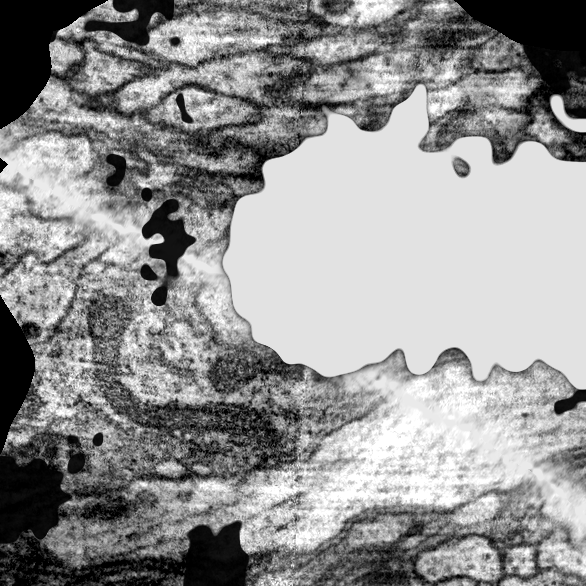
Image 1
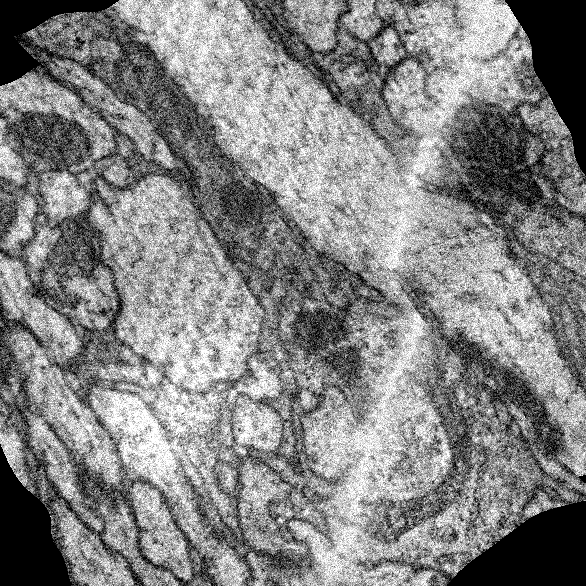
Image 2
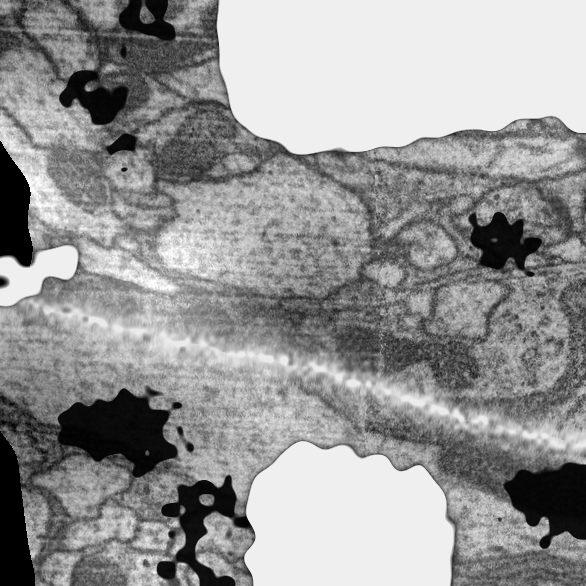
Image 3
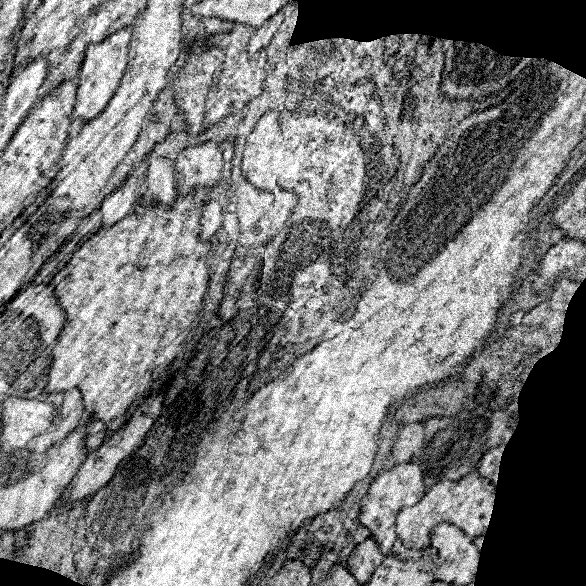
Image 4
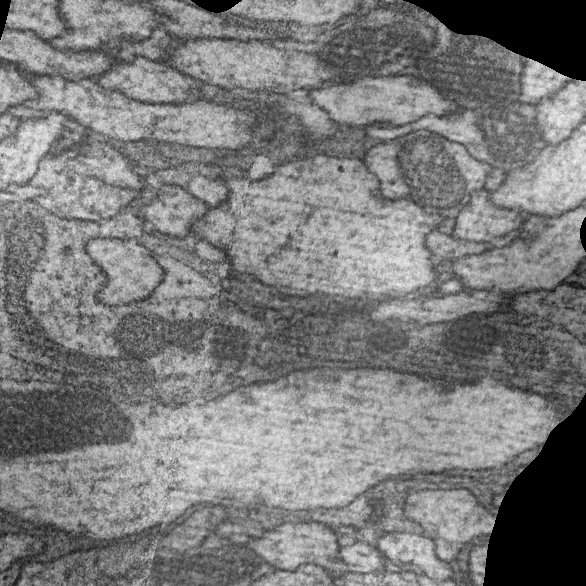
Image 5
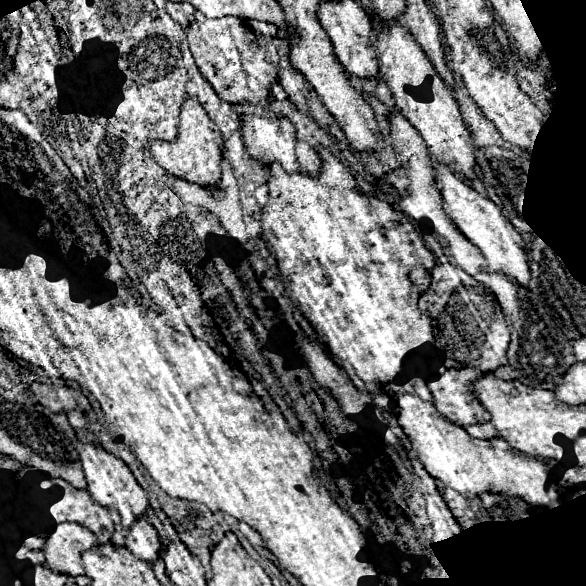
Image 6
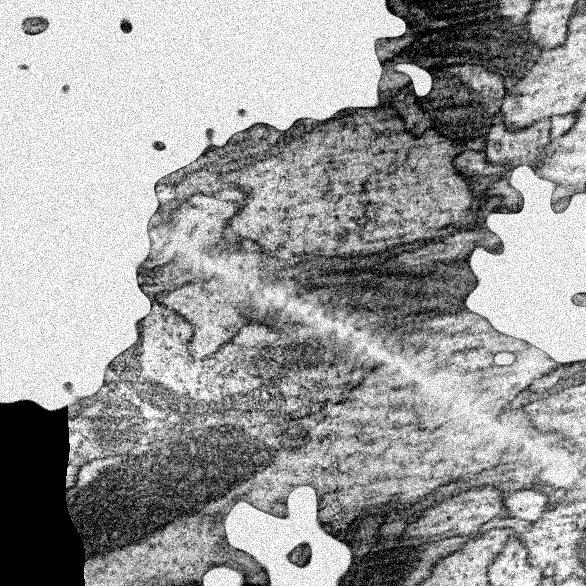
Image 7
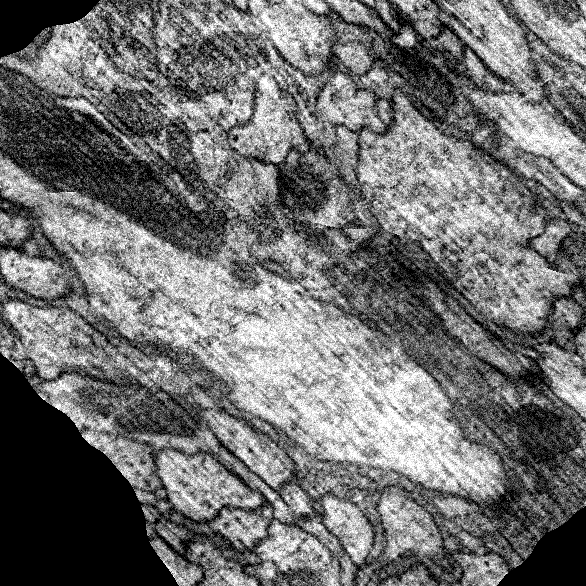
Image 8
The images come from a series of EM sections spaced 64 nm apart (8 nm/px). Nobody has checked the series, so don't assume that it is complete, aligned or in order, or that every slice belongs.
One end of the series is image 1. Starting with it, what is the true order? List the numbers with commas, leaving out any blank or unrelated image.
1, 2, 3, 4, 5, 6, 7, 8

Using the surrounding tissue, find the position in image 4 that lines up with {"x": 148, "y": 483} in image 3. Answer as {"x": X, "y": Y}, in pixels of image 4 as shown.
{"x": 312, "y": 550}

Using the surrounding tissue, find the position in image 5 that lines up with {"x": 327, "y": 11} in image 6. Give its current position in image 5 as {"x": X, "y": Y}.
{"x": 101, "y": 79}

